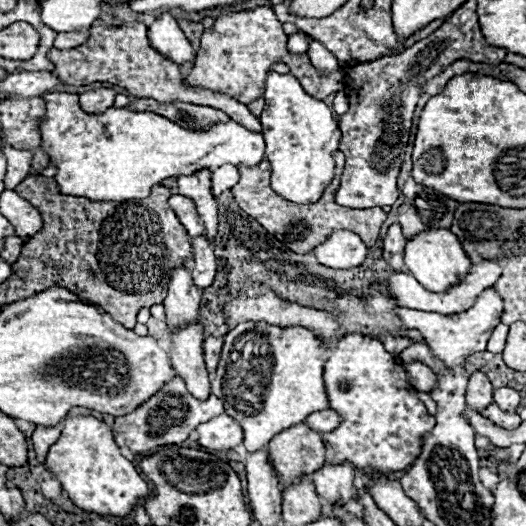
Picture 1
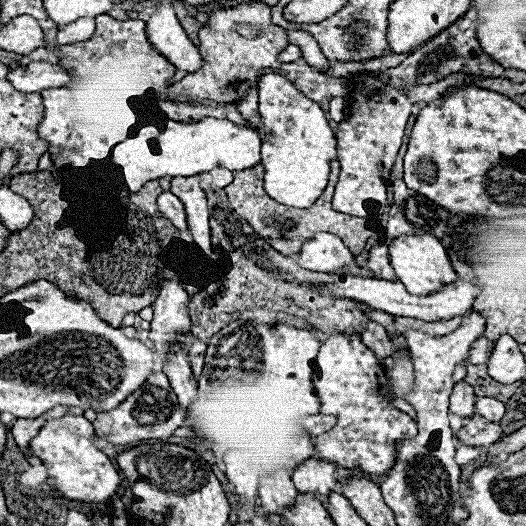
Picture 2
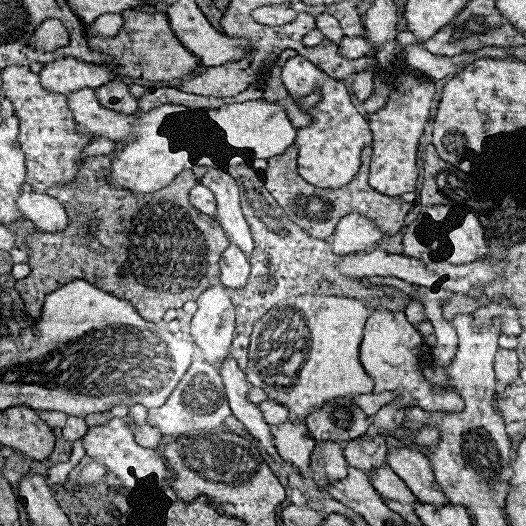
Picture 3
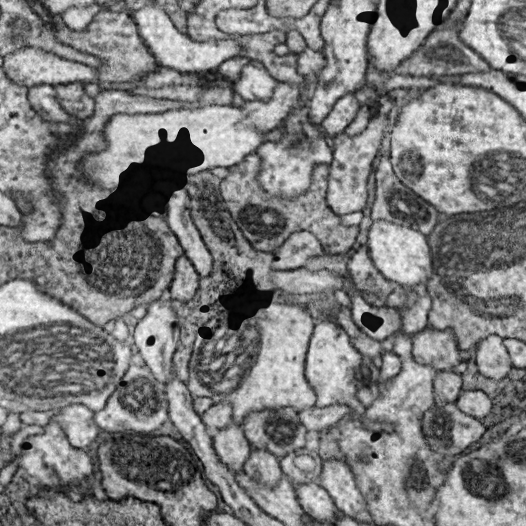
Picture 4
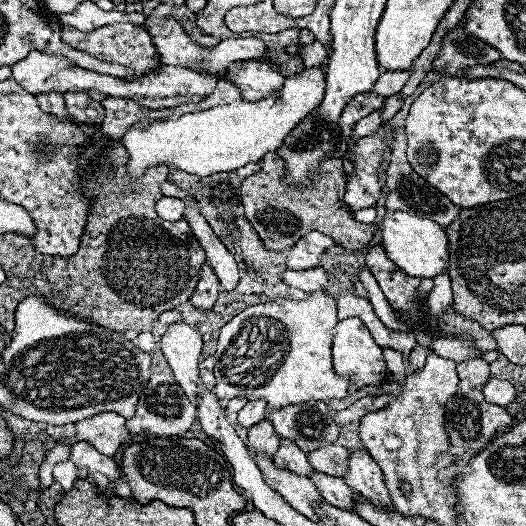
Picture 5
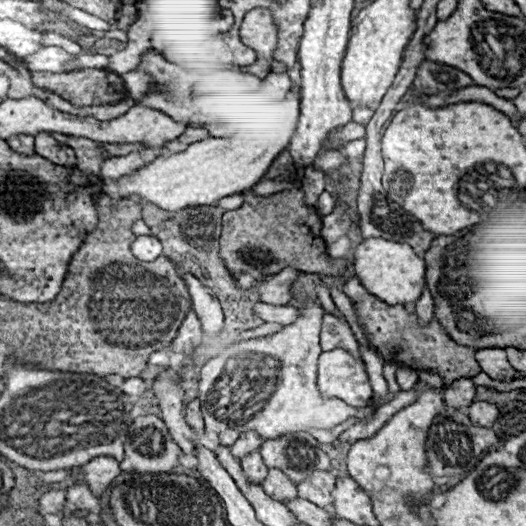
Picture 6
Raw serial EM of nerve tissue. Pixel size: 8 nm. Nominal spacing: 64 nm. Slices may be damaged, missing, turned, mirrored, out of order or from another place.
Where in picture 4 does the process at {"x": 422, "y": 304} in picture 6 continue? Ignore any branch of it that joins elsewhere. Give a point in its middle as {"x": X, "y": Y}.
{"x": 416, "y": 319}

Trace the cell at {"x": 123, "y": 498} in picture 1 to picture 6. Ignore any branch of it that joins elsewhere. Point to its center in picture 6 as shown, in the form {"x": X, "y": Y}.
{"x": 84, "y": 501}

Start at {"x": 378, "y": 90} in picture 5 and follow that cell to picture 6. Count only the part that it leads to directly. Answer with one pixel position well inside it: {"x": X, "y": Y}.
{"x": 360, "y": 115}

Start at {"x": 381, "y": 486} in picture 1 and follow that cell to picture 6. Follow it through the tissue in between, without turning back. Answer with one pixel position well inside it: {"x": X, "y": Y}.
{"x": 350, "y": 503}

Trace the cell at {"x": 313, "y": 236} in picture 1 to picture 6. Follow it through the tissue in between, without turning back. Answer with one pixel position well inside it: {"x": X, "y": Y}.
{"x": 258, "y": 240}

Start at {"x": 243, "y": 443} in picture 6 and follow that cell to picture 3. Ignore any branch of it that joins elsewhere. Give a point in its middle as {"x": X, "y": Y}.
{"x": 274, "y": 413}

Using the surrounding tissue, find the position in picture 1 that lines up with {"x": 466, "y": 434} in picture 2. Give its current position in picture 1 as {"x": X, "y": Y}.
{"x": 483, "y": 423}

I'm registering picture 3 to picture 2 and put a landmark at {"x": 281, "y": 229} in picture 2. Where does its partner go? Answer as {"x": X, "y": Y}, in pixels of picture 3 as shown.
{"x": 317, "y": 212}

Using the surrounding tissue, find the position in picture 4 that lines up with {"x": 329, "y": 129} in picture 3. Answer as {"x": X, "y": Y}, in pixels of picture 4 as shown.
{"x": 288, "y": 143}

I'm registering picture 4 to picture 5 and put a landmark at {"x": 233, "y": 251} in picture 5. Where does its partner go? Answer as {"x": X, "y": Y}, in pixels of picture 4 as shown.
{"x": 213, "y": 249}

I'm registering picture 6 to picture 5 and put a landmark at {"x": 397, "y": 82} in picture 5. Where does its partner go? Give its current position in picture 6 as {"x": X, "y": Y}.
{"x": 369, "y": 111}

